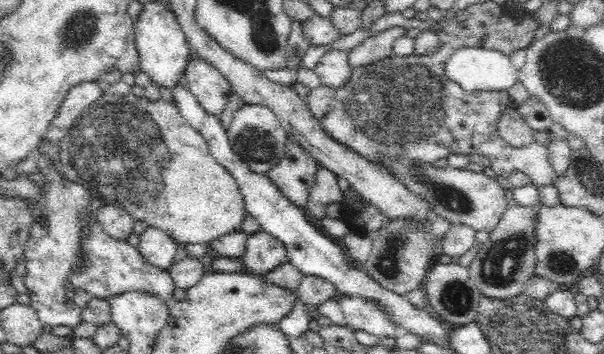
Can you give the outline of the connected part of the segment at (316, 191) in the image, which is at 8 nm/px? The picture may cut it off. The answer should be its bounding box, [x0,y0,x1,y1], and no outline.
[308,166,341,222]

